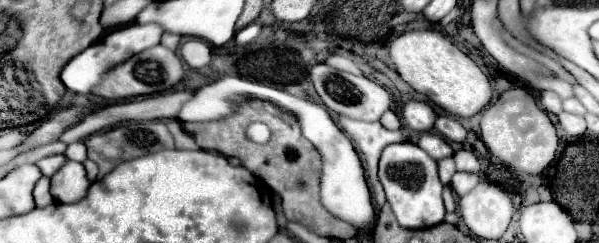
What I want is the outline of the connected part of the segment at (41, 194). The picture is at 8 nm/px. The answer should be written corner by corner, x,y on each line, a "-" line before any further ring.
43,176
43,178
37,182
35,192
33,192
37,208
45,208
45,206
53,204
53,196
51,196
51,192
49,192
49,186
51,186
51,182
49,182
47,176

